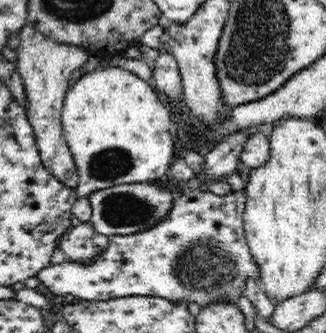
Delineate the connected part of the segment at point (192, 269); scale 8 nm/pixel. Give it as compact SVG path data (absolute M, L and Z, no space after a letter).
M186 190L173 199L170 211L158 225L130 235L109 236L109 244L90 261L64 260L41 269L38 279L52 295L74 295L79 300L106 301L128 296L161 297L174 304L197 303L200 309L224 302L237 305L248 279L258 282L260 266L249 250L243 228L245 190L216 195L210 190Z

